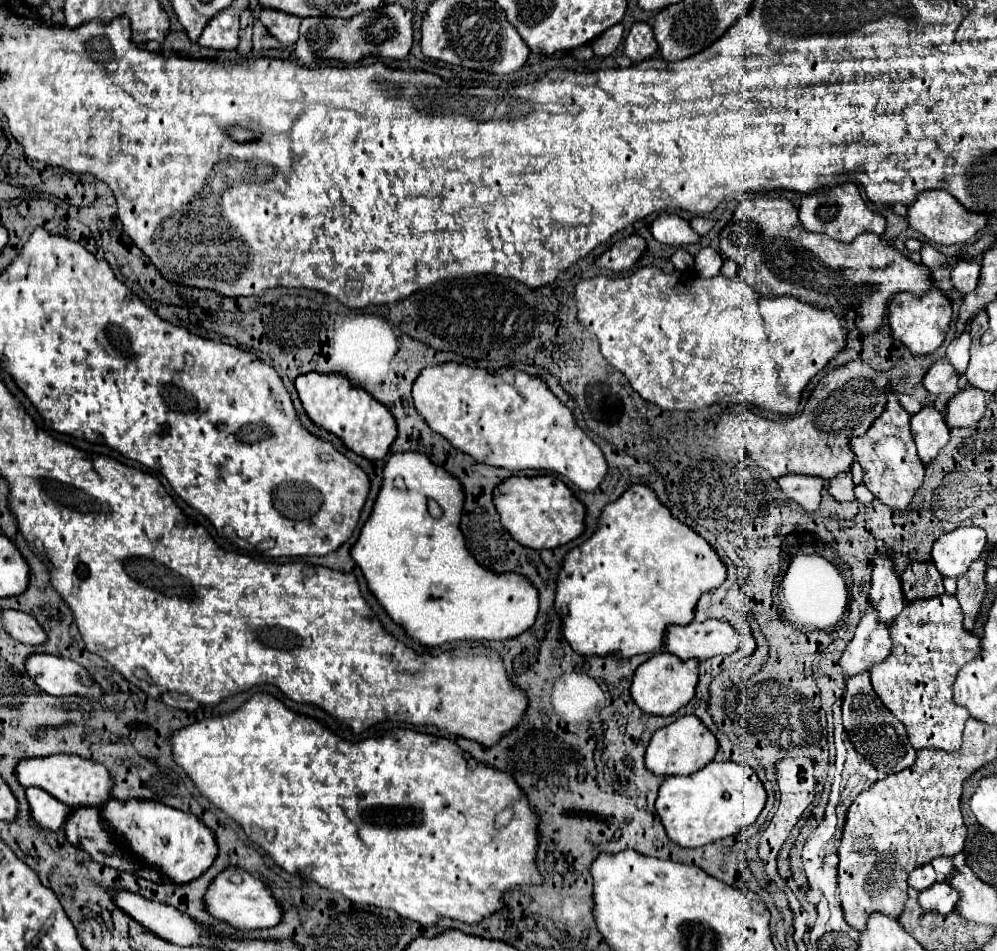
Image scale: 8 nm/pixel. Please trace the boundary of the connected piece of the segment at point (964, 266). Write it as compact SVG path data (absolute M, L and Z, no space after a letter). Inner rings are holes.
M957 261L951 269L951 281L957 291L971 293L977 287L981 265L977 261Z

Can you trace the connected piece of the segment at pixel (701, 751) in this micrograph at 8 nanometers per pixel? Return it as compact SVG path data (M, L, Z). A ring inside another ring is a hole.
M685 715L669 723L667 727L655 731L645 753L645 765L655 775L665 775L665 777L687 775L705 767L715 757L717 749L719 749L719 743L715 735L711 735L711 731L695 715Z

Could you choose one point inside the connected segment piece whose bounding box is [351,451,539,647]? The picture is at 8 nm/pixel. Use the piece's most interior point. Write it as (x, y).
(420, 570)

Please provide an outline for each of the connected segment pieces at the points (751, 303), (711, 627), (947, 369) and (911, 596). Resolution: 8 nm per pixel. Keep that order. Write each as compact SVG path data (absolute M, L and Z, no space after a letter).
M643 267L637 273L629 275L629 277L619 277L619 279L581 279L575 285L575 303L577 303L577 319L579 323L589 329L601 345L601 355L617 369L621 371L631 387L649 403L659 405L661 409L667 411L695 411L695 409L703 409L715 403L737 403L737 405L755 405L759 409L767 409L771 413L779 413L779 415L795 415L799 409L799 401L801 395L805 391L805 387L809 385L809 381L841 351L847 349L847 323L843 317L835 315L833 311L827 311L823 307L815 307L809 303L801 303L795 297L789 295L781 295L781 297L761 297L757 295L739 275L737 277L711 277L711 279L699 279L695 277L693 281L685 281L687 287L681 291L677 276L663 273L657 267Z
M707 619L703 623L693 621L685 627L671 625L667 629L667 639L665 639L667 651L677 655L681 661L689 661L689 659L701 659L703 661L703 659L711 659L711 657L717 657L717 655L729 655L729 653L735 653L741 647L747 647L747 651L749 651L749 643L753 643L751 633L741 633L723 619Z
M939 359L937 363L933 363L933 367L929 369L929 373L925 375L923 385L925 385L925 389L929 393L955 395L959 391L957 381L959 381L957 369L947 359Z
M931 561L911 563L903 571L901 581L903 581L903 595L905 595L907 601L931 599L931 597L937 597L937 595L945 593L943 577Z

